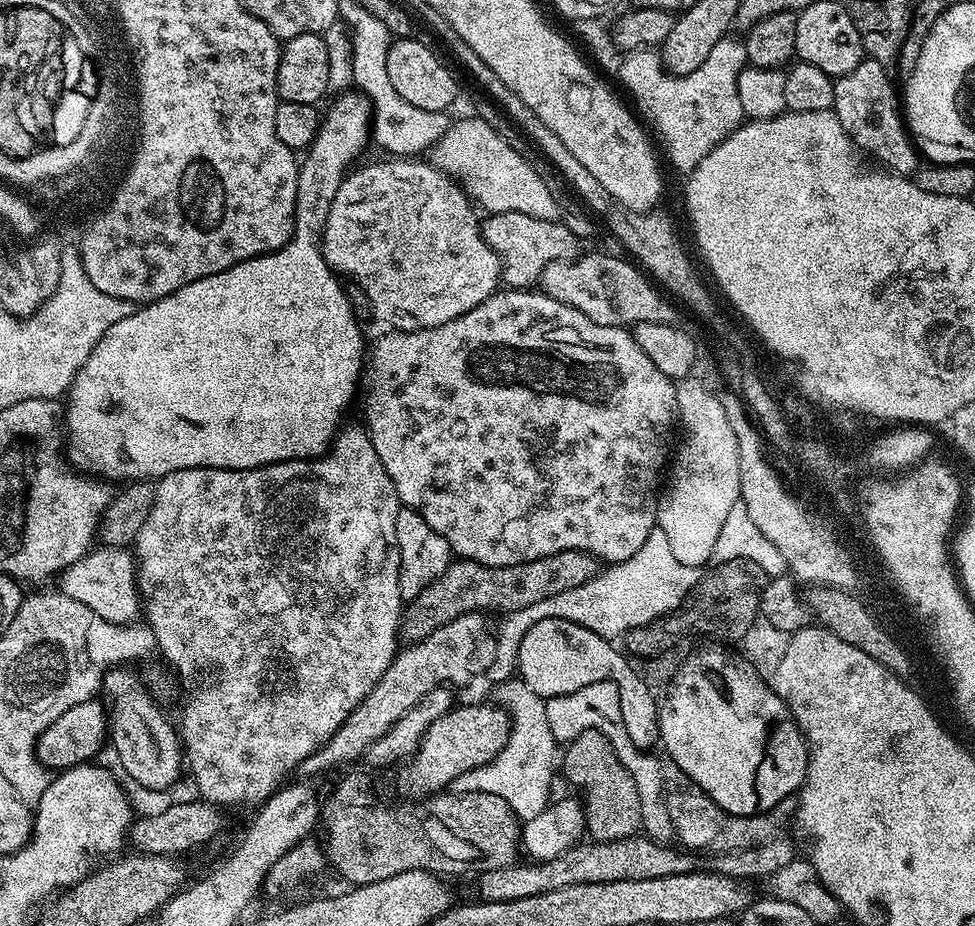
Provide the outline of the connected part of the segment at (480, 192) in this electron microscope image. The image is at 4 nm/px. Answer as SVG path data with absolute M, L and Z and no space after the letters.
M481 118L460 120L457 124L455 121L432 145L430 160L445 176L454 178L481 209L485 208L485 213L517 212L539 220L560 220L557 193L547 190L545 177L536 173L535 166L506 141Z

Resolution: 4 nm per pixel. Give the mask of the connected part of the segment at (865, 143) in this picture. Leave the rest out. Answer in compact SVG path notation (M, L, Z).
M865 58L858 66L854 66L854 70L850 70L850 74L835 77L832 108L838 122L842 122L844 133L857 148L867 155L869 152L877 160L873 161L887 171L911 177L918 167L918 148L910 139L910 132L898 103L898 92L897 89L896 92L892 89L888 71L885 65Z

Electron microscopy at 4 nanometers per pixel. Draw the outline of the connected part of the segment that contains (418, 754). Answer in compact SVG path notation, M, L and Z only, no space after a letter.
M496 702L464 704L461 708L454 706L424 731L415 752L395 769L396 780L400 784L408 784L408 792L412 795L409 797L412 798L427 798L443 792L454 778L466 774L466 770L474 770L493 760L502 746L506 746L511 729L511 717Z

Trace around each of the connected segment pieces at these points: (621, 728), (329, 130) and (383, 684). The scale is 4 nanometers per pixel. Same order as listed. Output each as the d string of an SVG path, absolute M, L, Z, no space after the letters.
M606 679L583 686L566 695L549 697L546 701L546 718L550 725L550 734L554 734L557 745L567 746L578 734L586 730L598 730L606 734L610 746L614 746L614 754L618 754L618 762L626 766L630 778L634 778L634 786L638 789L640 803L640 827L643 835L655 844L671 845L676 830L671 824L670 812L664 793L663 766L661 757L645 754L631 742L626 726L623 725L621 696L614 681Z
M351 90L352 92L344 92L332 105L329 106L328 112L323 113L320 129L314 138L314 142L303 153L302 159L298 164L298 190L296 191L296 229L292 231L291 238L287 244L276 252L270 252L267 256L255 256L246 262L238 262L234 266L230 266L226 270L222 270L213 276L206 278L198 278L198 282L190 282L186 286L182 286L174 294L170 294L161 300L154 300L150 304L137 307L126 318L122 318L122 322L114 322L114 326L110 326L110 330L106 330L106 334L98 342L98 346L94 346L94 350L90 354L90 358L77 371L76 376L72 380L72 385L66 392L66 411L63 413L62 420L66 425L66 440L70 445L72 443L71 463L75 465L81 473L95 474L100 478L107 478L109 481L124 480L123 482L135 482L137 480L146 480L155 482L160 477L170 474L174 470L182 470L183 468L225 468L226 470L250 470L251 468L261 468L267 464L277 464L283 460L314 460L317 456L324 455L332 446L333 440L336 439L341 431L342 423L340 419L344 416L344 411L348 408L348 403L352 400L352 395L357 392L358 385L362 380L362 373L366 363L366 344L364 348L364 336L360 333L360 324L358 321L358 313L353 310L352 304L348 301L348 293L345 285L342 283L341 277L333 272L332 267L326 262L324 252L320 249L320 237L324 235L324 226L326 217L330 214L330 205L334 202L334 194L338 194L338 186L342 186L344 177L348 175L350 169L357 163L356 159L364 152L364 147L369 147L370 133L372 130L372 102L359 90Z
M471 612L456 618L446 626L439 627L434 633L426 638L418 640L397 651L395 658L387 668L385 674L375 684L374 689L366 696L346 718L346 722L323 746L314 754L302 758L302 762L296 768L295 775L300 778L312 778L308 776L320 776L323 772L332 772L335 768L340 768L343 764L348 764L358 756L363 757L372 744L382 737L389 735L395 724L399 724L409 710L426 695L439 686L453 686L452 684L466 684L478 674L484 673L491 667L492 657L495 655L496 640L488 632L486 626L487 617L481 612Z

